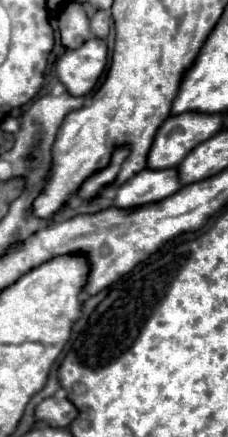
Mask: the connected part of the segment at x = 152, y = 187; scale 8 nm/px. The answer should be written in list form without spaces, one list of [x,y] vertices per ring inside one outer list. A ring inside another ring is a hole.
[[[176,168],[168,170],[142,170],[130,180],[126,180],[118,190],[116,190],[116,206],[118,208],[136,208],[144,206],[150,202],[160,202],[162,198],[168,198],[178,190],[178,172]]]

